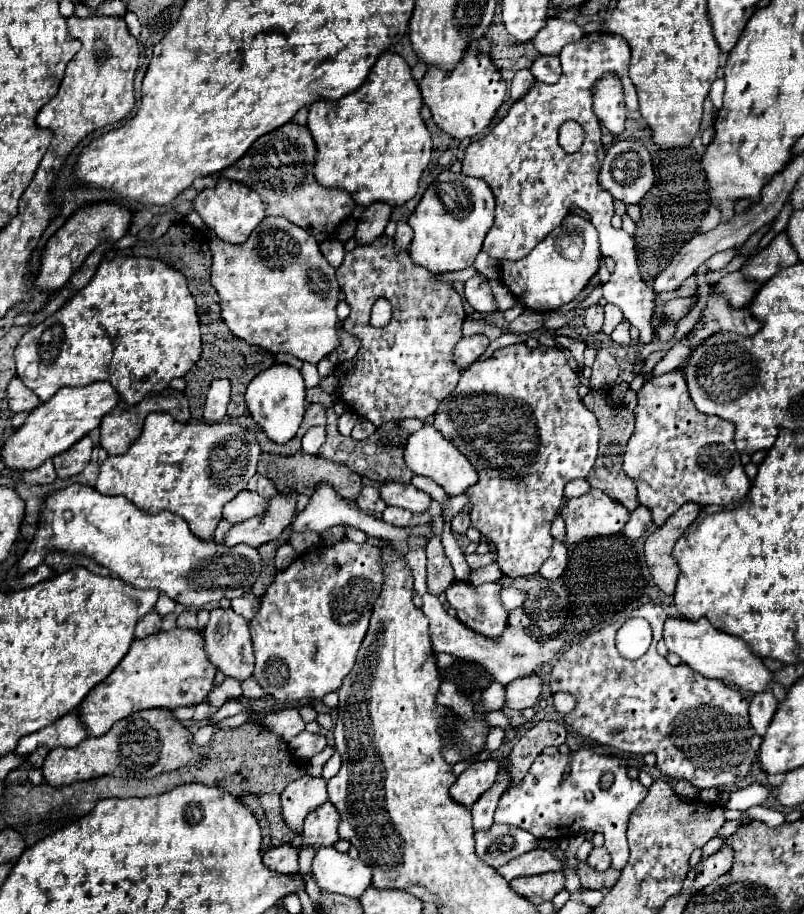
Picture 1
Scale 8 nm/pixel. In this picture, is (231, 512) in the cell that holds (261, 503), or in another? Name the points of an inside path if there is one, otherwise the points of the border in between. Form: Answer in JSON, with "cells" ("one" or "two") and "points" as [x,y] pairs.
{"cells":"one","points":[[246,508]]}

